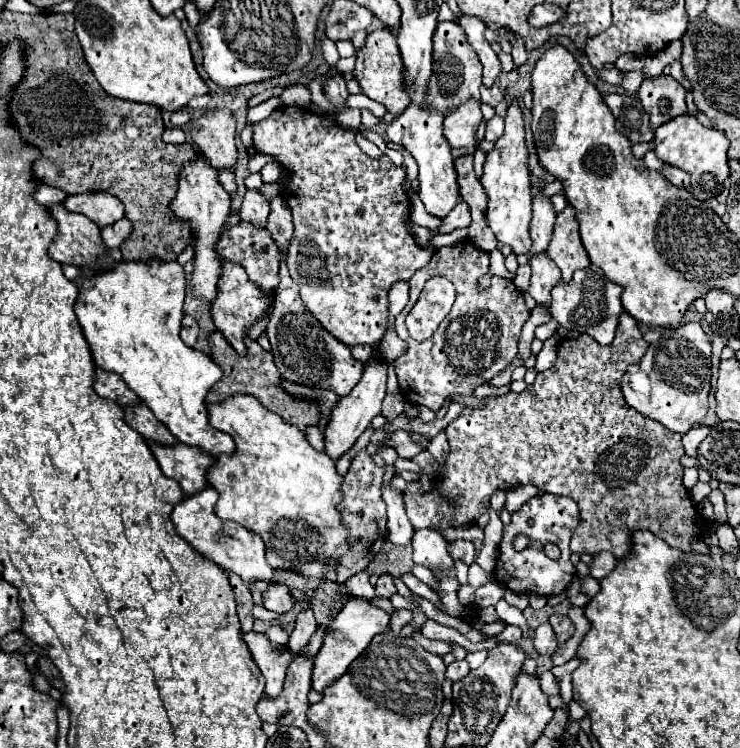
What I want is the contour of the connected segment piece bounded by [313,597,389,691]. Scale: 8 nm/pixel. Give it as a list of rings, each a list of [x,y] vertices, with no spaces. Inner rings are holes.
[[[361,597],[351,599],[339,611],[335,625],[333,625],[333,631],[329,627],[329,631],[325,633],[323,647],[315,657],[313,691],[323,691],[325,685],[329,685],[329,681],[337,681],[337,677],[341,677],[341,673],[345,673],[345,669],[349,669],[349,665],[367,649],[371,639],[379,633],[385,633],[387,629],[389,629],[389,613],[387,611],[373,607],[367,599],[361,599]]]

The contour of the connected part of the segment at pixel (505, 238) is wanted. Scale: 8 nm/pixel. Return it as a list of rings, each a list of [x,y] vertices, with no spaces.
[[[511,103],[505,117],[505,133],[497,139],[495,149],[487,153],[481,183],[489,195],[487,223],[497,241],[509,245],[515,255],[527,255],[531,249],[529,223],[531,223],[531,197],[529,197],[529,151],[525,141],[525,119],[517,103]]]

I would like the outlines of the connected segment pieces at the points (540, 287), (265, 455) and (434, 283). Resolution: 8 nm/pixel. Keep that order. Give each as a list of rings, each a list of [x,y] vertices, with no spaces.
[[[537,253],[537,257],[531,257],[531,269],[533,275],[527,293],[537,301],[537,305],[549,303],[551,289],[561,281],[561,271],[553,265],[553,261],[549,261],[547,253]]]
[[[235,395],[235,397],[229,397],[229,399],[225,401],[225,405],[209,405],[209,421],[211,421],[211,425],[213,425],[215,429],[229,433],[229,435],[235,439],[235,445],[237,445],[237,451],[235,451],[233,455],[229,455],[229,457],[223,455],[223,457],[219,457],[217,463],[215,463],[215,465],[211,467],[211,471],[209,471],[209,485],[219,491],[219,501],[217,501],[217,505],[215,505],[217,517],[229,519],[229,521],[235,521],[235,523],[241,523],[241,525],[247,527],[249,531],[257,533],[257,535],[265,541],[269,565],[271,565],[273,569],[277,569],[277,571],[279,571],[279,569],[281,569],[281,571],[289,571],[289,569],[291,569],[291,571],[297,571],[297,573],[299,573],[301,577],[305,577],[307,581],[323,581],[323,579],[325,579],[325,573],[337,571],[335,551],[347,545],[349,529],[347,529],[347,525],[341,521],[341,511],[337,509],[337,505],[341,503],[341,497],[343,497],[343,493],[341,493],[341,481],[343,481],[343,477],[337,473],[335,461],[333,461],[329,455],[319,453],[317,449],[313,449],[311,443],[307,441],[307,437],[303,435],[303,431],[299,431],[297,427],[293,427],[293,425],[281,421],[281,417],[277,417],[275,413],[269,413],[255,397],[249,397],[249,395]]]
[[[433,277],[425,283],[419,301],[407,315],[407,331],[415,341],[425,341],[437,331],[437,325],[449,315],[455,301],[453,283],[445,277]]]

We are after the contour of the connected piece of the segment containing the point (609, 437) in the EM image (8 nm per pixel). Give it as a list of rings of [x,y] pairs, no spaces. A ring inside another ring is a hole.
[[[623,311],[611,345],[597,345],[597,341],[585,333],[577,339],[561,339],[555,365],[539,373],[535,383],[523,393],[509,391],[501,397],[489,399],[485,407],[465,409],[461,417],[445,429],[451,451],[441,467],[441,479],[433,481],[429,491],[423,491],[419,481],[407,483],[403,499],[413,527],[425,527],[439,533],[447,529],[467,529],[477,523],[479,515],[489,511],[489,499],[495,491],[535,485],[545,493],[567,495],[577,501],[583,521],[579,521],[575,541],[571,541],[573,553],[595,555],[599,551],[611,551],[615,559],[629,557],[633,533],[641,529],[651,531],[679,551],[691,551],[691,543],[703,539],[711,529],[709,521],[699,513],[697,505],[693,505],[689,491],[683,485],[685,467],[679,459],[685,449],[681,435],[627,407],[619,387],[627,367],[641,361],[647,347],[649,343],[643,339],[637,321]]]

